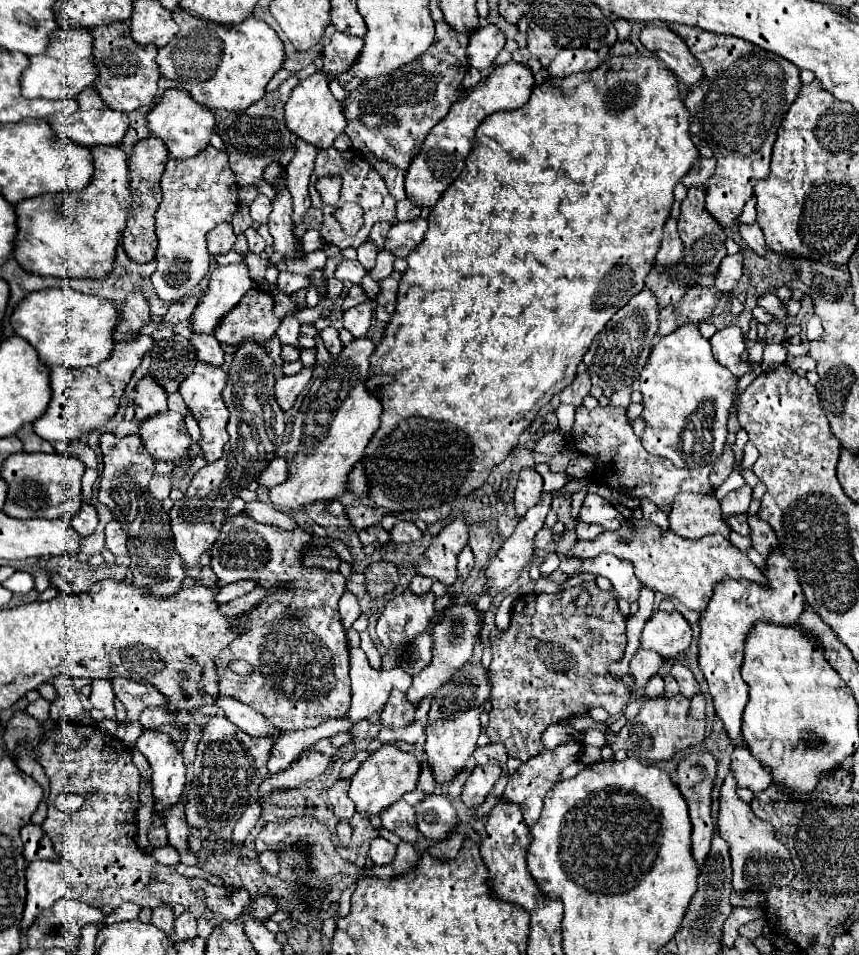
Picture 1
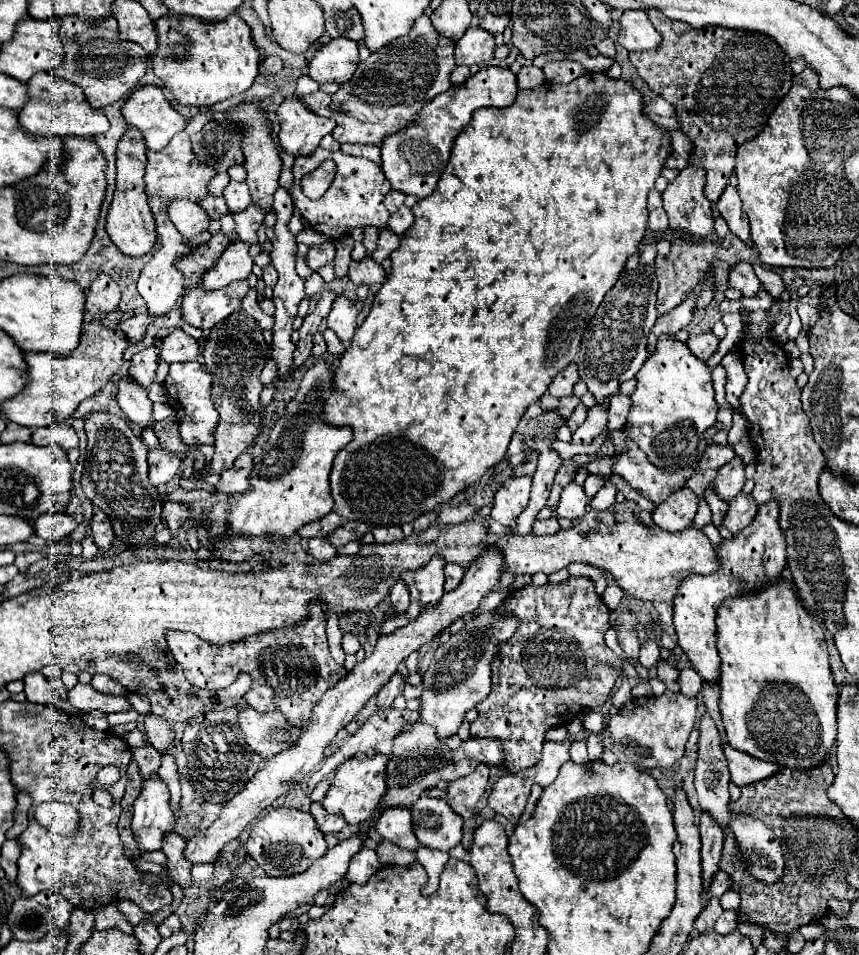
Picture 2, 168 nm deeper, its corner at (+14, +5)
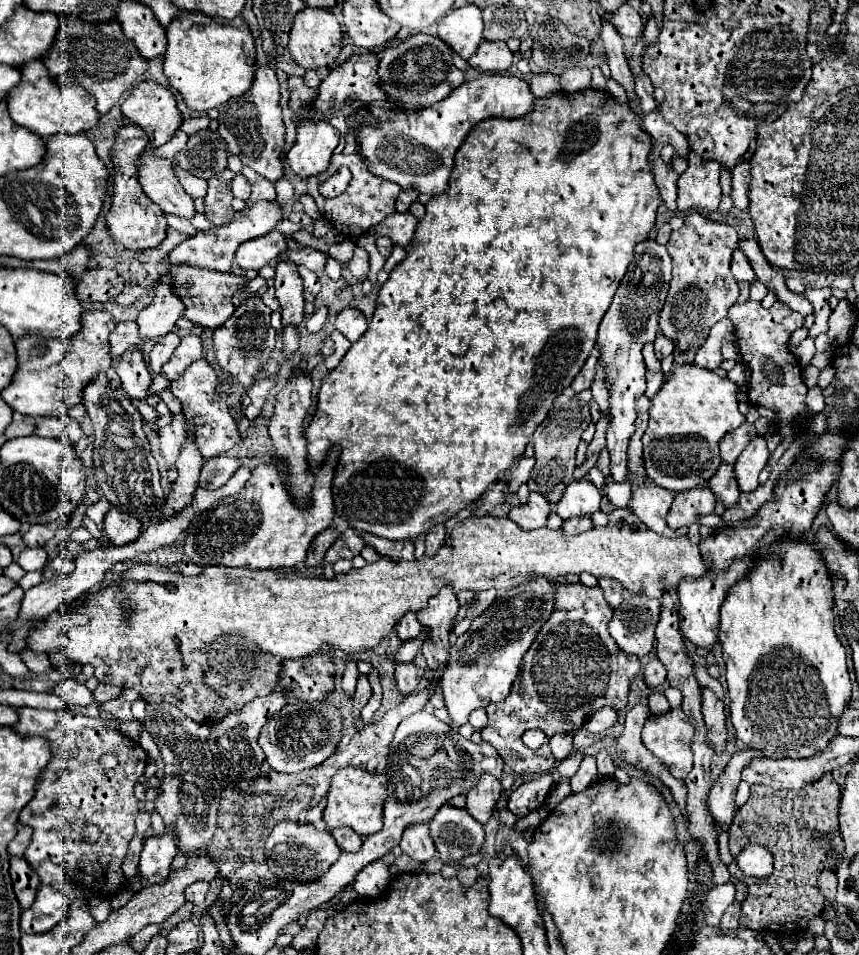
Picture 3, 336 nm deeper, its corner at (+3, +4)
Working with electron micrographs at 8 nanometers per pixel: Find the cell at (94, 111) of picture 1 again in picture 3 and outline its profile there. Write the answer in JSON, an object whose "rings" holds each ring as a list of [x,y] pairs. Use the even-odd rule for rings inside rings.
{"rings":[[[28,61],[20,75],[20,83],[14,87],[14,91],[8,91],[6,97],[8,113],[14,123],[30,129],[42,139],[48,139],[56,133],[82,133],[98,125],[100,115],[92,95],[84,93],[84,89],[76,87],[76,83],[56,83],[42,61]]]}

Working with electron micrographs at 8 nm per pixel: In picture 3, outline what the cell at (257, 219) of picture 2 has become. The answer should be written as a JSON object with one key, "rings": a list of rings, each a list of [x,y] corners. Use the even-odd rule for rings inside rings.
{"rings":[[[242,167],[242,175],[252,183],[252,195],[250,195],[250,203],[258,203],[258,201],[274,201],[276,199],[276,191],[274,191],[274,183],[270,183],[266,177],[260,177],[260,173],[256,173],[250,167]]]}

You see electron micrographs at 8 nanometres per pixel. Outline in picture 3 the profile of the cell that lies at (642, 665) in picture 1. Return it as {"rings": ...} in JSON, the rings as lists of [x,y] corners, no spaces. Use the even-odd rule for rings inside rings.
{"rings":[[[626,595],[624,601],[614,609],[608,629],[620,649],[644,657],[654,647],[654,629],[658,617],[660,601],[644,595]]]}

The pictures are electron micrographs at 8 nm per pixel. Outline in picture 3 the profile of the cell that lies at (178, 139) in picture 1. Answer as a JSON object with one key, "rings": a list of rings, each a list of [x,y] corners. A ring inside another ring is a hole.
{"rings":[[[156,81],[136,85],[120,111],[130,123],[146,131],[152,147],[168,143],[182,123],[174,95]]]}

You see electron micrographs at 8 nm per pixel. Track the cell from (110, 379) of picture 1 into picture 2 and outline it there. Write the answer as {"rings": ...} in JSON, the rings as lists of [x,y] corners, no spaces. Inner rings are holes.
{"rings":[[[91,322],[89,326],[83,326],[83,338],[79,346],[67,356],[51,356],[49,352],[27,352],[25,362],[29,366],[31,382],[27,384],[25,392],[3,402],[1,412],[5,412],[5,416],[15,424],[31,430],[55,422],[67,422],[77,406],[83,400],[93,398],[123,366],[123,352],[127,346],[129,340],[123,332],[109,330],[99,322]]]}

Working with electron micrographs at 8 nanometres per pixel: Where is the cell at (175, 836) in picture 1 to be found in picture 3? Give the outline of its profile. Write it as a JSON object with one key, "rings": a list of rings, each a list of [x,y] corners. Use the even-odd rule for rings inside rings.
{"rings":[[[196,881],[196,883],[192,883],[192,885],[184,891],[186,901],[190,901],[192,905],[202,905],[206,893],[208,893],[208,883],[206,883],[206,881]]]}

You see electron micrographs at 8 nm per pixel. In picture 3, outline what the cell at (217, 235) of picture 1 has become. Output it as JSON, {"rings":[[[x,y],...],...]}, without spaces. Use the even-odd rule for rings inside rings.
{"rings":[[[148,147],[138,157],[138,181],[144,193],[160,205],[164,213],[192,219],[194,217],[194,199],[182,189],[176,181],[176,173],[170,161],[154,155],[154,147]]]}

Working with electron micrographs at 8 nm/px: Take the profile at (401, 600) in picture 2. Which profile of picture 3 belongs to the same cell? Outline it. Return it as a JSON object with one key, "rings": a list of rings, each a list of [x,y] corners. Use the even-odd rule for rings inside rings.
{"rings":[[[406,613],[396,627],[396,633],[398,633],[400,641],[412,641],[412,637],[418,637],[420,631],[422,631],[422,625],[418,623],[414,613]]]}

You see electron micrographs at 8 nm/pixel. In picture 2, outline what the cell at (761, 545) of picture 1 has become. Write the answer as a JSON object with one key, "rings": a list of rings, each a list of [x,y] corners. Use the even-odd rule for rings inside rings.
{"rings":[[[739,494],[729,504],[723,526],[729,528],[733,534],[739,534],[743,528],[747,528],[753,522],[755,516],[757,516],[757,504],[755,504],[753,496],[751,494]]]}

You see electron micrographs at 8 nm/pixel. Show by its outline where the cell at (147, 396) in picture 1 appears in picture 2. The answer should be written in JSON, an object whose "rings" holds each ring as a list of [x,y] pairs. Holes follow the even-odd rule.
{"rings":[[[151,346],[143,352],[137,352],[131,360],[131,366],[129,366],[129,376],[137,382],[137,384],[143,384],[143,388],[149,388],[153,384],[153,378],[155,378],[155,368],[157,368],[157,356],[159,356],[159,348],[157,346]]]}

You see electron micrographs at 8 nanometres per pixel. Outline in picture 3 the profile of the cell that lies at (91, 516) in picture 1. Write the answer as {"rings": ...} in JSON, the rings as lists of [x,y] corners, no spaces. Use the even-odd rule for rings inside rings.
{"rings":[[[52,521],[48,525],[32,525],[24,535],[22,541],[26,547],[42,547],[46,541],[50,541],[58,529],[66,527],[66,521]]]}

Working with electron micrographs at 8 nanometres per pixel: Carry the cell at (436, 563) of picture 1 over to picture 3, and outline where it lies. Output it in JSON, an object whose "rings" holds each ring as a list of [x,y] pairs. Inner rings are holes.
{"rings":[[[450,587],[440,589],[440,593],[428,601],[428,607],[418,613],[420,625],[428,631],[428,641],[424,641],[422,653],[426,657],[428,669],[432,669],[432,675],[428,677],[430,693],[438,689],[440,677],[448,667],[450,635],[454,629],[456,613],[458,613],[458,599]]]}

